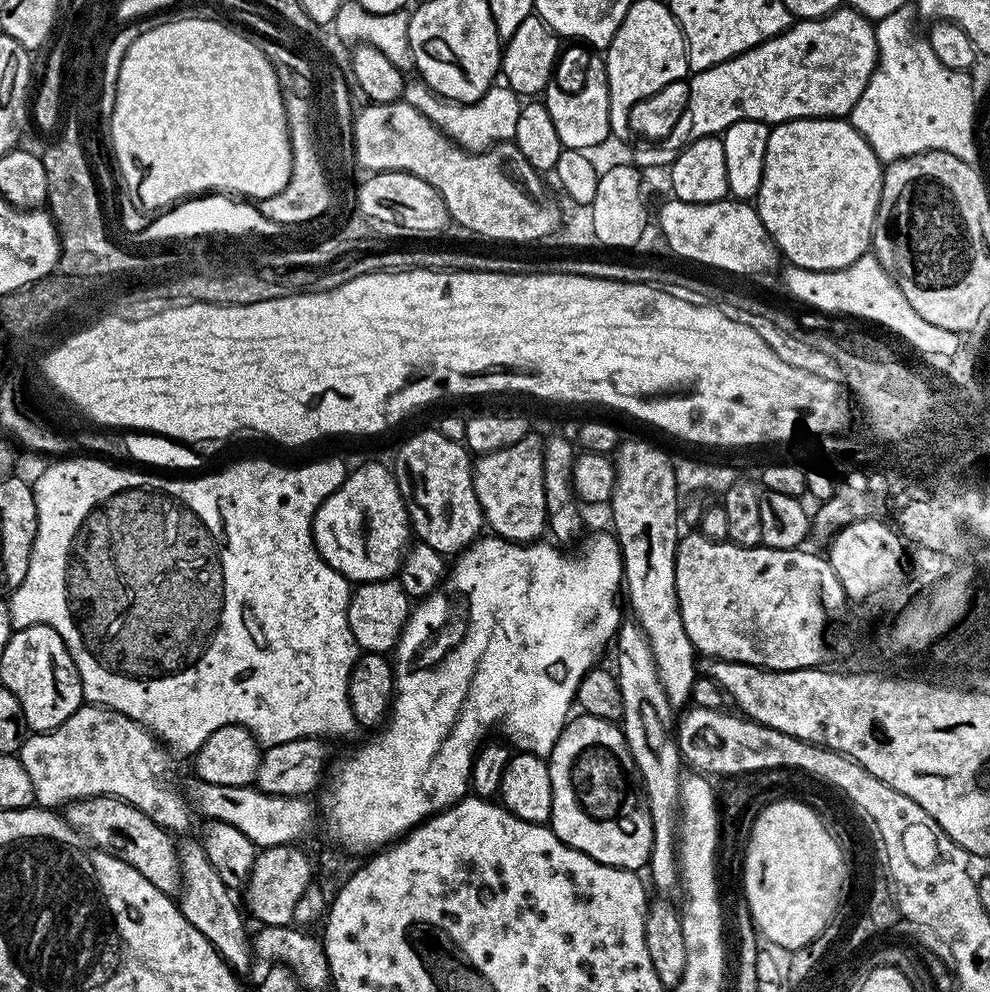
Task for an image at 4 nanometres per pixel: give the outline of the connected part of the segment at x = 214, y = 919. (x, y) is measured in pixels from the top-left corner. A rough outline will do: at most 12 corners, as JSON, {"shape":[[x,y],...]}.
{"shape":[[199,839],[178,844],[180,912],[237,973],[250,932]]}

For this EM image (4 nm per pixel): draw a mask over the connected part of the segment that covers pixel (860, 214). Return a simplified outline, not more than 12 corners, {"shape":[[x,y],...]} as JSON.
{"shape":[[844,118],[769,131],[756,213],[789,265],[871,249],[882,162]]}

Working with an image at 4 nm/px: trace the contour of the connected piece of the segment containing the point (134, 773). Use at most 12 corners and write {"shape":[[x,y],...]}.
{"shape":[[85,702],[18,755],[35,803],[113,796],[173,834],[190,805],[173,757]]}

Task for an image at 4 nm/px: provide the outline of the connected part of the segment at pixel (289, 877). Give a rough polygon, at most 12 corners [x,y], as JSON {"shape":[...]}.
{"shape":[[295,843],[256,853],[246,893],[261,925],[291,925],[314,884]]}

